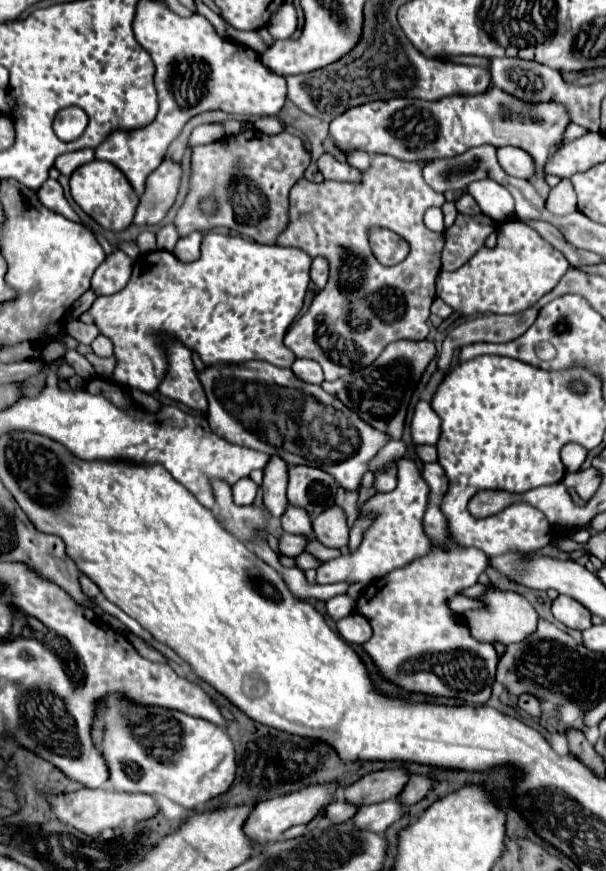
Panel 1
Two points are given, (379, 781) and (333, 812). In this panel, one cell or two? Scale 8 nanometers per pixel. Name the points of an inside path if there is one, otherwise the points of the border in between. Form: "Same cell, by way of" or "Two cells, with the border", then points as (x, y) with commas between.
Two cells, with the border (345, 800), (346, 802), (352, 803), (354, 804), (354, 806), (358, 807)

